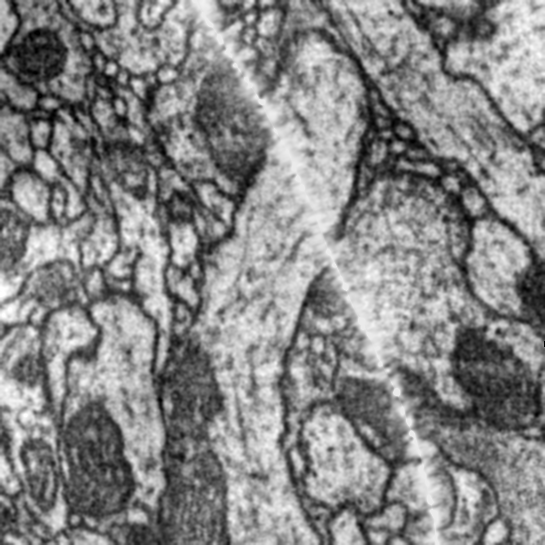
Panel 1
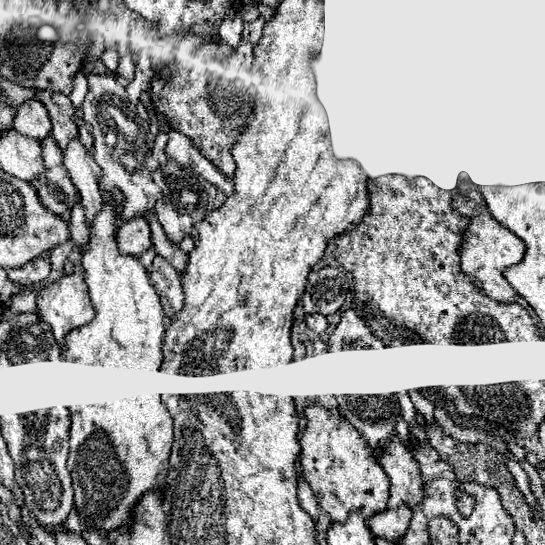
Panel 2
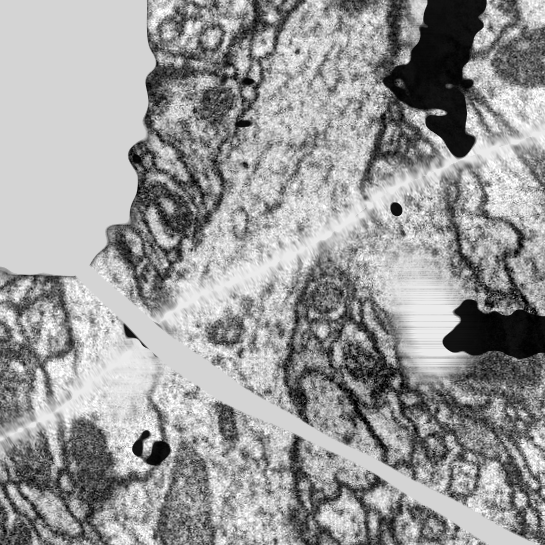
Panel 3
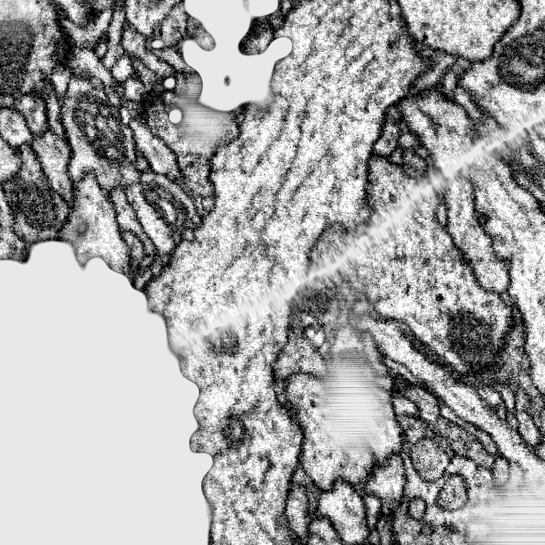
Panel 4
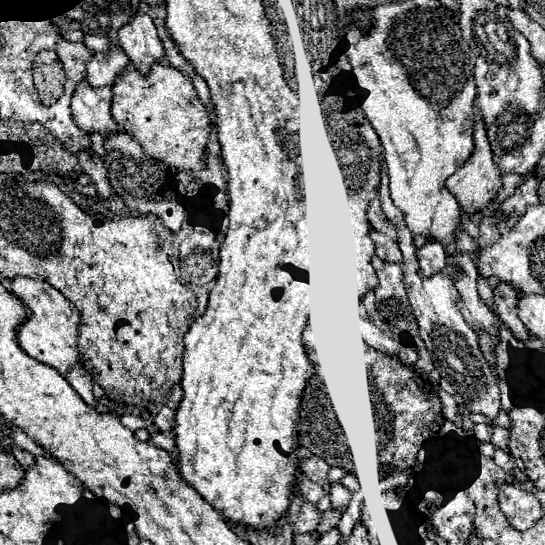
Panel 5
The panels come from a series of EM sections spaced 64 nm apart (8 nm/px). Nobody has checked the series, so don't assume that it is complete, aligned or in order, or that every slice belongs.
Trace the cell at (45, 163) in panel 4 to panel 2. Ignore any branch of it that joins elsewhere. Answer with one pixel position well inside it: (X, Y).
(85, 175)

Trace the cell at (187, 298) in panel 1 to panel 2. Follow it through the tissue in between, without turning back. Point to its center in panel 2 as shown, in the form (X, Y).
(178, 259)

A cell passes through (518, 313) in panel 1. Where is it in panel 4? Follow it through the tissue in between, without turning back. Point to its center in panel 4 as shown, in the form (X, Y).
(469, 235)

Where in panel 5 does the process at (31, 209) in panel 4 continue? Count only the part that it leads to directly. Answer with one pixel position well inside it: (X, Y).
(504, 297)

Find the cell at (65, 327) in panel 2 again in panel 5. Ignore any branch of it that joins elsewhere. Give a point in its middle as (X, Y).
(475, 183)

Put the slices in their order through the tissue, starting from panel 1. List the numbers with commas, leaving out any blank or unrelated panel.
1, 5, 2, 3, 4

